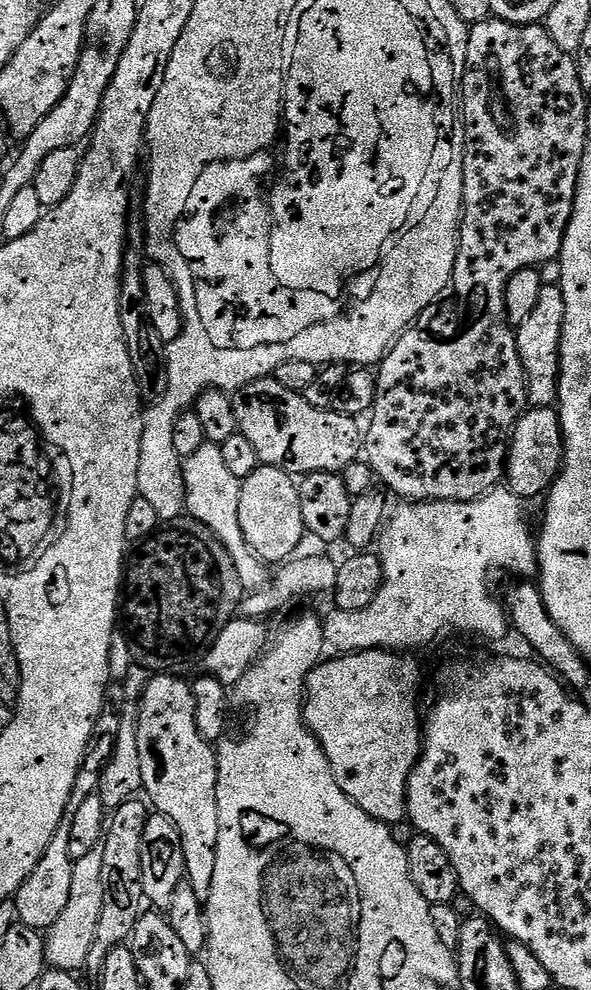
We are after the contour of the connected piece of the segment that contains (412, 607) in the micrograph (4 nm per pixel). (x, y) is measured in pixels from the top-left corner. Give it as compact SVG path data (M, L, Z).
M501 486L486 493L481 500L467 500L466 502L458 502L457 500L421 500L419 502L408 502L400 508L387 521L386 527L382 532L382 544L384 540L384 552L382 551L382 559L384 562L384 581L378 590L378 594L374 598L374 602L370 602L370 606L366 606L366 610L361 612L342 612L332 610L327 617L323 617L324 639L329 649L337 648L335 651L340 654L349 652L369 652L370 650L378 650L383 648L390 652L403 653L405 650L416 650L412 648L424 648L439 632L444 632L447 628L457 628L460 632L473 632L476 636L481 636L484 640L504 640L510 636L510 621L505 605L500 604L492 597L492 588L488 585L488 575L495 568L501 568L504 572L514 572L518 578L532 578L538 572L538 540L534 535L534 528L528 525L528 516L524 513L525 501L512 491L511 487Z

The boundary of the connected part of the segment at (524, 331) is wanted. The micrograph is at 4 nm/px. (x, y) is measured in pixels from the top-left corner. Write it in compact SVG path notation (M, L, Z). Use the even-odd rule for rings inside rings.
M545 284L538 304L530 316L516 328L516 341L522 364L528 375L528 403L534 408L550 408L560 394L560 343L566 318L566 298L560 285Z

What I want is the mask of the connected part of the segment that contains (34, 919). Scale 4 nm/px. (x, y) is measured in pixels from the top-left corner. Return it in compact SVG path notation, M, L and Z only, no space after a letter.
M86 762L80 768L78 778L75 779L74 790L70 794L70 802L66 806L66 816L62 818L54 838L50 838L50 846L46 846L46 854L42 854L42 858L38 862L38 866L34 866L30 878L26 878L26 882L22 882L22 886L15 894L16 918L21 924L31 928L50 930L54 926L54 922L58 922L62 910L66 910L66 902L70 902L70 882L74 879L72 873L74 858L70 854L70 826L72 825L72 816L78 810L78 806L82 802L86 802L86 798L95 795L99 786L101 771L98 766L94 767L91 764Z

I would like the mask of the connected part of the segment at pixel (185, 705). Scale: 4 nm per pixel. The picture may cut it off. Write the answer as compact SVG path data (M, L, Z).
M156 674L151 677L149 684L146 686L144 696L139 701L140 721L137 724L138 734L138 751L141 758L143 791L148 796L151 807L157 812L161 812L166 818L170 818L170 822L174 822L174 826L178 826L178 834L182 834L182 854L186 854L186 866L184 867L184 875L186 882L194 890L194 894L198 894L201 902L207 901L210 894L210 886L214 882L214 862L216 861L216 851L218 850L218 752L209 741L202 738L202 734L198 732L198 722L194 716L194 694L192 693L191 683L186 679L179 680L176 674Z

